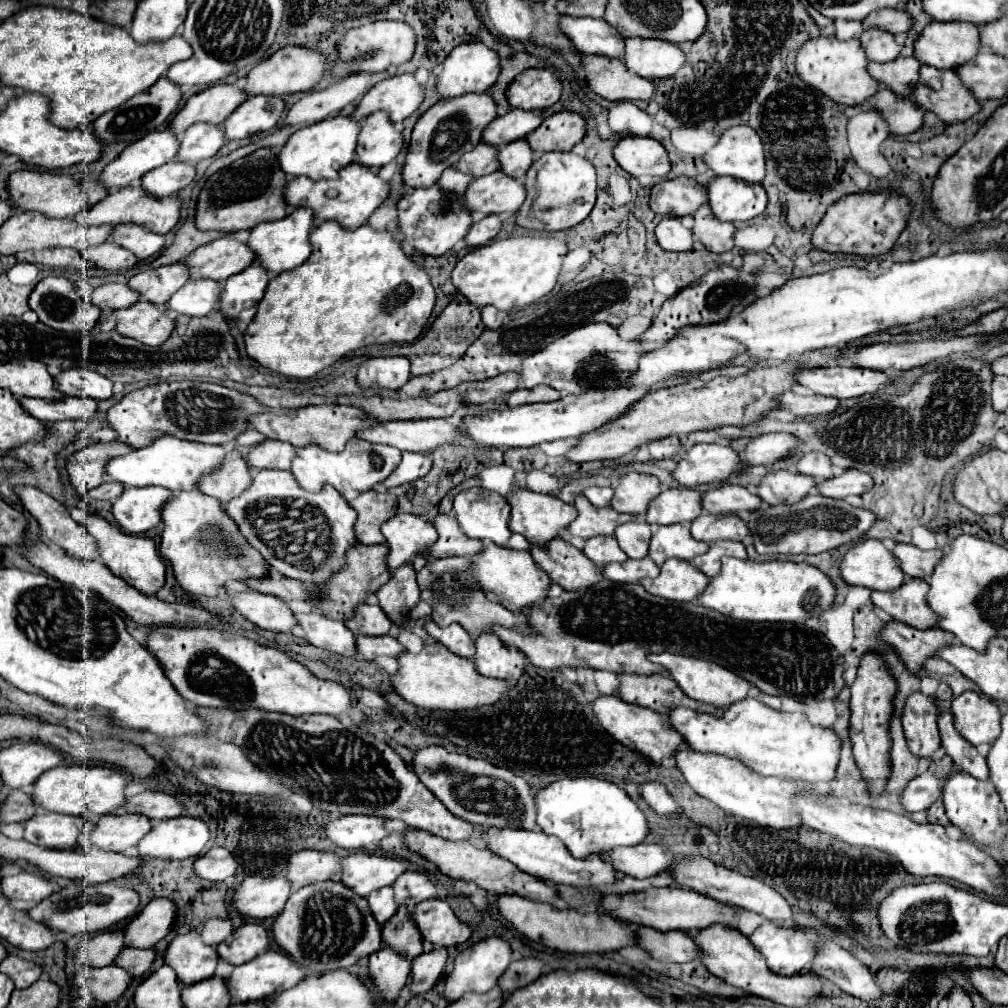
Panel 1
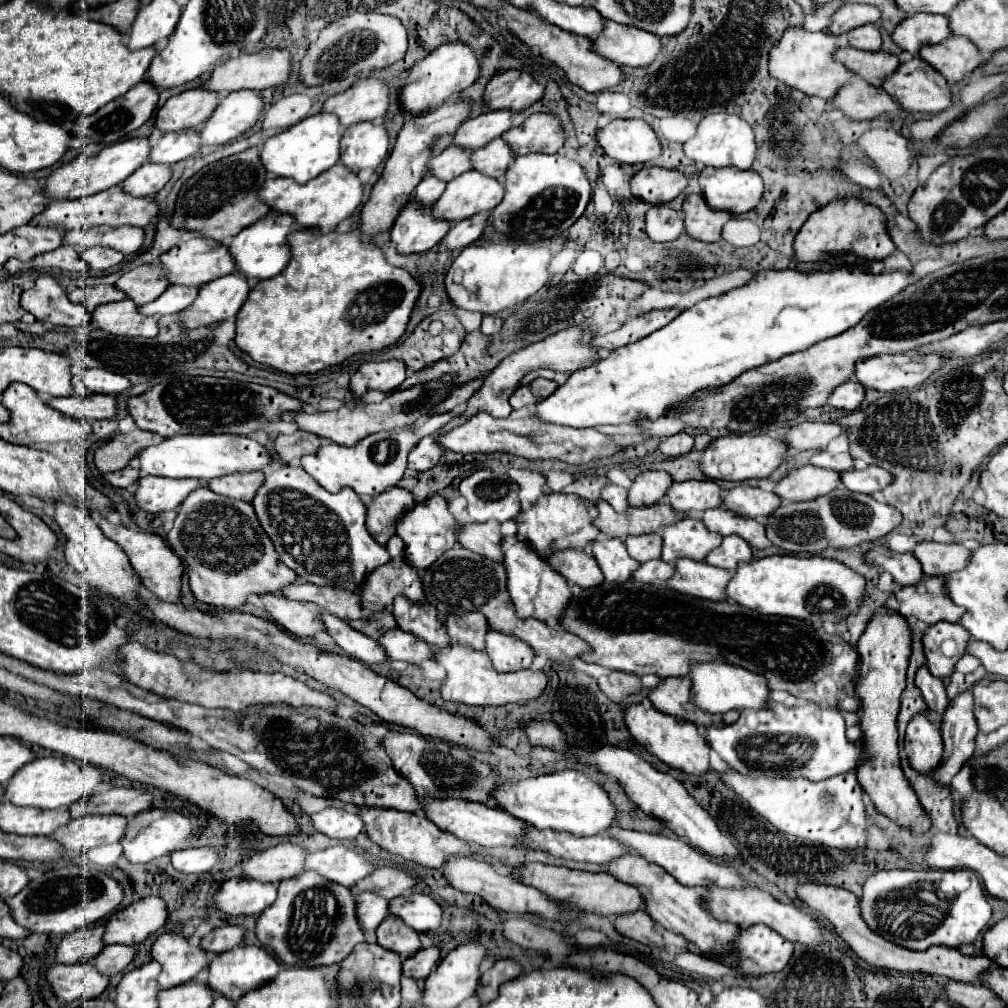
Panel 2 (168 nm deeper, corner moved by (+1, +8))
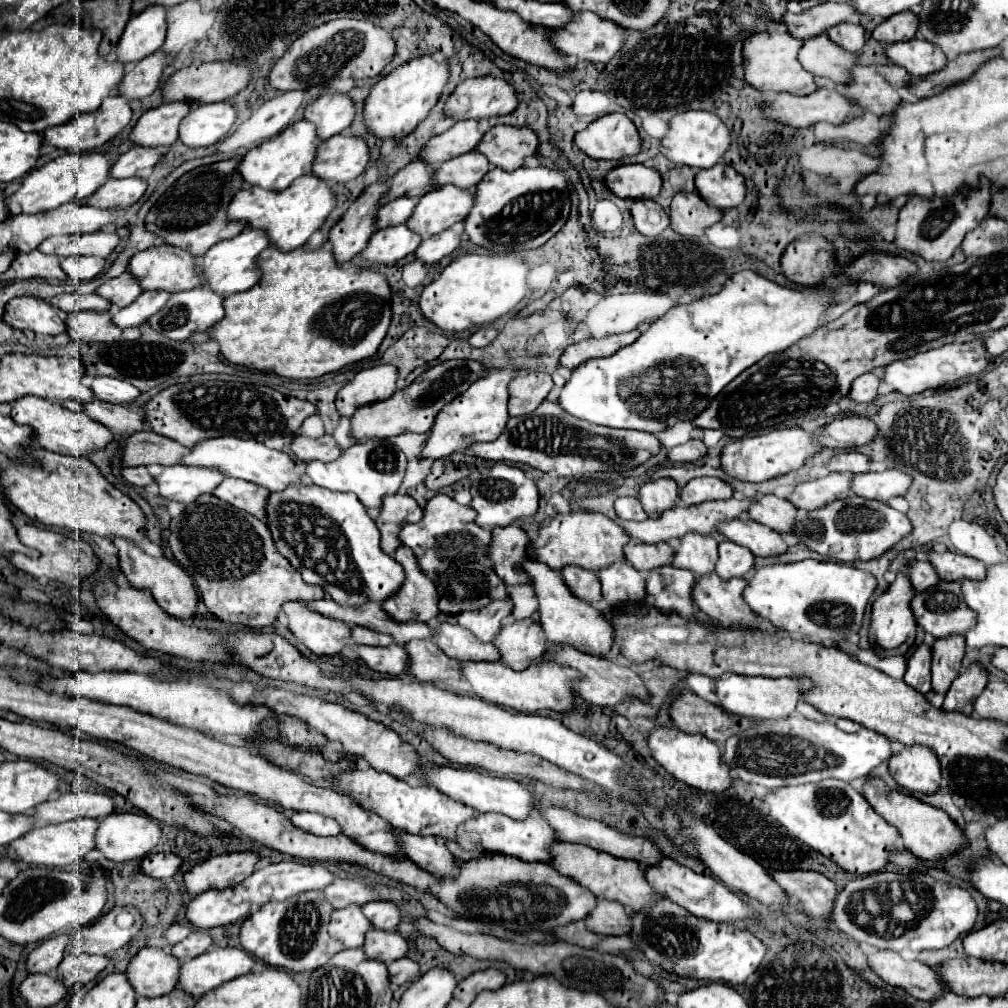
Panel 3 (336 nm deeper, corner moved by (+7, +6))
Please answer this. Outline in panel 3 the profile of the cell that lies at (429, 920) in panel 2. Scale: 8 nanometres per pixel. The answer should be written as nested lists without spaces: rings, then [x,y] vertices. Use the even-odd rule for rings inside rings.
[[[377,900],[377,902],[365,904],[363,906],[363,914],[371,920],[371,924],[375,928],[393,932],[403,922],[403,904]]]

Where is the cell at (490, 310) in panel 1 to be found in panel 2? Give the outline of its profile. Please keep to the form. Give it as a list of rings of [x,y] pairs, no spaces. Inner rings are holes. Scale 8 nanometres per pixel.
[[[483,316],[483,322],[481,322],[481,332],[483,334],[495,334],[499,332],[503,326],[503,320],[499,316]]]

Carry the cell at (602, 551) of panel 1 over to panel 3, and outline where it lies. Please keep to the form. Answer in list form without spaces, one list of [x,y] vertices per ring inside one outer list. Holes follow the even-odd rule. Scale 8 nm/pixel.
[[[617,560],[611,566],[597,572],[601,586],[603,586],[603,598],[617,606],[621,602],[637,602],[645,600],[645,574],[635,570],[629,562]]]

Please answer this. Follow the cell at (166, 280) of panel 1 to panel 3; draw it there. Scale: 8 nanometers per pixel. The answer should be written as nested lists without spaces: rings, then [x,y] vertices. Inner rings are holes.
[[[123,272],[121,276],[107,280],[103,286],[99,286],[97,294],[111,300],[117,306],[129,306],[133,304],[133,300],[137,300],[137,296],[141,296],[143,288],[137,284],[137,278],[133,278],[131,272]]]

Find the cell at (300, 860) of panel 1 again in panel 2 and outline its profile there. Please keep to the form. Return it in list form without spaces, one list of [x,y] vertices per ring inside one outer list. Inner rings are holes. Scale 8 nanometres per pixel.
[[[281,842],[243,860],[239,868],[249,878],[257,878],[263,882],[279,882],[285,878],[293,878],[295,874],[301,874],[305,856],[307,852],[297,844]]]

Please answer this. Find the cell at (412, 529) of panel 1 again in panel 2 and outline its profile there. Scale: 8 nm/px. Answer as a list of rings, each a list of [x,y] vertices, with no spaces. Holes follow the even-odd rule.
[[[439,494],[427,498],[425,502],[419,502],[413,510],[409,510],[399,522],[397,522],[397,536],[405,542],[405,558],[411,566],[417,570],[429,568],[443,552],[451,550],[457,544],[457,530],[461,522],[455,520],[455,516],[447,508],[447,500]]]

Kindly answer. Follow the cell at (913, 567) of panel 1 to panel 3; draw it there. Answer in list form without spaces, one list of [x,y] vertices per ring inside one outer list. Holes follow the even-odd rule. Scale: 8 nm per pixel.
[[[927,550],[927,558],[933,564],[933,568],[937,570],[937,576],[941,580],[961,580],[961,578],[971,578],[971,580],[981,580],[985,578],[985,564],[969,558],[969,556],[961,556],[957,552],[935,552],[935,550]]]

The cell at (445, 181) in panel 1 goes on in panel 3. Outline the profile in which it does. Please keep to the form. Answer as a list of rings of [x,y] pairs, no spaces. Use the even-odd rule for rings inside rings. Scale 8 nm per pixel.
[[[401,196],[397,200],[387,202],[381,212],[379,212],[379,228],[387,228],[387,226],[397,226],[397,224],[405,224],[409,220],[409,216],[413,214],[413,208],[417,206],[417,200],[409,198],[409,196]]]

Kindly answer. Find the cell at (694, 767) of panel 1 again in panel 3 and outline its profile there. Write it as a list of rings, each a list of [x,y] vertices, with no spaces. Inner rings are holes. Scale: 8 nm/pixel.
[[[841,780],[785,786],[763,794],[761,800],[767,804],[769,816],[785,830],[793,830],[797,840],[805,842],[853,874],[879,872],[899,842],[897,830],[871,808],[861,792]]]

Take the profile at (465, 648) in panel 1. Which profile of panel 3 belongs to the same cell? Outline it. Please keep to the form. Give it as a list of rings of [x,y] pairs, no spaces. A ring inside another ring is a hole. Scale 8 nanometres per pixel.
[[[493,602],[475,612],[461,612],[457,616],[457,624],[471,630],[471,634],[481,642],[493,642],[497,632],[501,630],[501,622],[511,614],[513,602]]]

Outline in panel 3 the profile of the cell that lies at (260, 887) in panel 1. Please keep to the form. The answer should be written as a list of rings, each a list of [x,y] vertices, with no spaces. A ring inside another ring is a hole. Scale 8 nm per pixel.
[[[225,888],[225,890],[207,890],[199,896],[195,896],[191,900],[191,904],[187,906],[187,920],[203,930],[209,928],[219,928],[219,926],[227,926],[237,922],[239,918],[245,918],[247,914],[251,914],[253,904],[249,902],[241,902],[241,904],[233,904],[231,902],[233,890]]]

